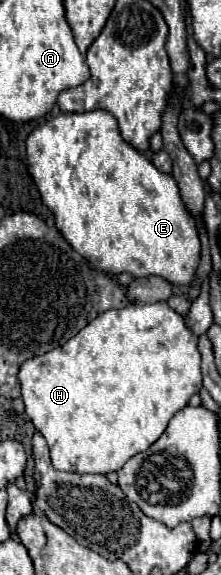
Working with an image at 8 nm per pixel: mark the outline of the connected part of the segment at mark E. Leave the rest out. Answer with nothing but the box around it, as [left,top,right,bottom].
[26,110,200,284]

